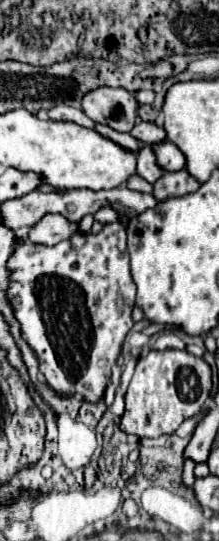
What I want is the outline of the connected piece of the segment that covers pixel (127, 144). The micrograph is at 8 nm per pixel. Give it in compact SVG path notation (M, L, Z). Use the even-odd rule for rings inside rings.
M97 124L97 126L95 126L95 130L97 130L99 134L103 134L103 136L107 136L109 140L117 142L119 146L127 148L127 150L133 150L133 152L137 152L137 148L141 146L141 142L137 142L137 140L135 140L131 134L121 134L121 132L115 132L115 130L111 130L109 126Z

